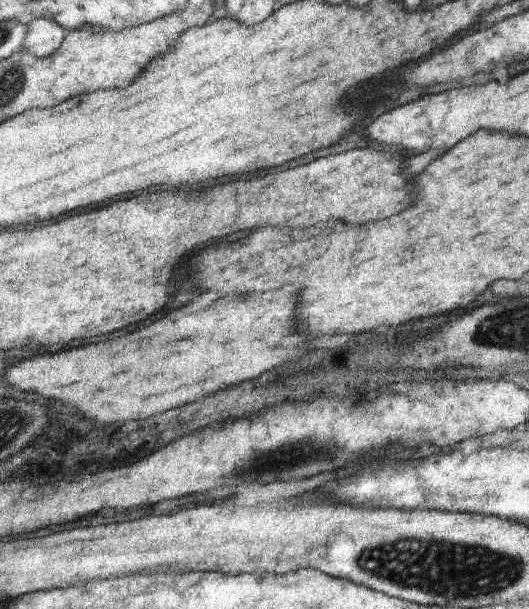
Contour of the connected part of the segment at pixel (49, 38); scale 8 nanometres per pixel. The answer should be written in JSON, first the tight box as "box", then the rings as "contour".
{"box":[21,18,70,58],"contour":[[[39,18],[26,26],[28,26],[28,34],[26,34],[26,40],[24,40],[21,50],[32,52],[38,58],[54,54],[64,42],[66,34],[70,32],[70,29],[56,24],[53,19]]]}

